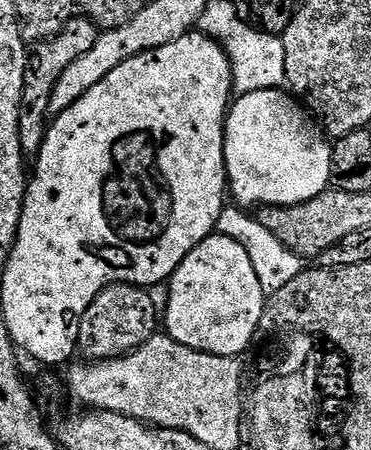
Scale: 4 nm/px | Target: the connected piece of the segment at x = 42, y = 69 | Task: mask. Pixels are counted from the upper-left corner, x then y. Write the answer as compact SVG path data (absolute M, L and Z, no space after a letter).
M72 17L50 39L35 43L29 48L24 69L24 93L20 105L20 145L27 156L37 156L38 150L46 136L48 116L50 115L50 98L52 89L56 89L56 81L60 81L60 73L76 61L76 57L84 57L92 45L96 45L100 28L85 17Z

